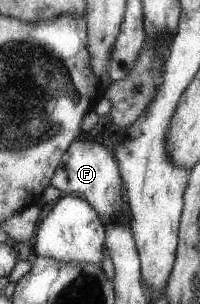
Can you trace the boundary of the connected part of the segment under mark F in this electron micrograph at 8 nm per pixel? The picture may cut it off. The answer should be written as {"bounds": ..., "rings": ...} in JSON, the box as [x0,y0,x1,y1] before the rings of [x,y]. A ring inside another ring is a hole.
{"bounds":[52,134,129,228],"rings":[[[84,134],[78,136],[78,139],[71,144],[71,147],[68,148],[66,154],[64,154],[63,162],[60,163],[60,168],[56,171],[54,178],[52,178],[52,185],[58,188],[62,195],[81,195],[85,199],[88,199],[90,204],[96,208],[103,218],[103,224],[106,228],[112,226],[112,224],[122,224],[122,222],[128,220],[129,202],[124,200],[125,182],[120,163],[107,146],[88,139],[88,135],[83,135]]]}

